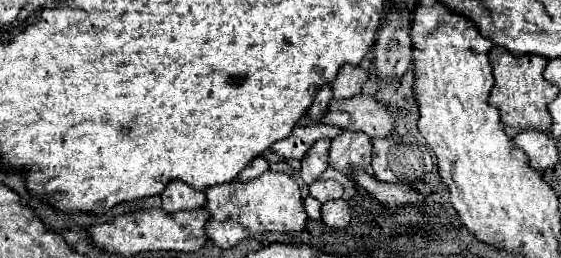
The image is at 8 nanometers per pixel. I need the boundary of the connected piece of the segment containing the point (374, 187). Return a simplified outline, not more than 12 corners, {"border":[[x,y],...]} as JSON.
{"border":[[353,173],[355,183],[389,207],[423,203],[403,185],[381,183],[367,173]]}

